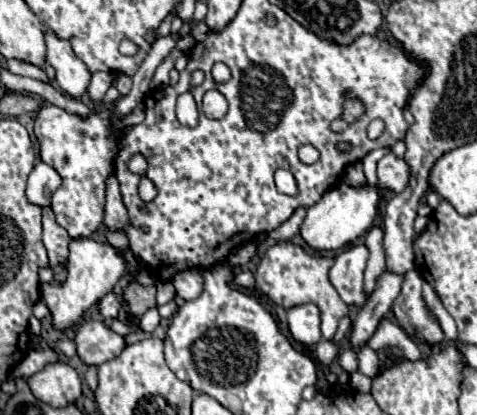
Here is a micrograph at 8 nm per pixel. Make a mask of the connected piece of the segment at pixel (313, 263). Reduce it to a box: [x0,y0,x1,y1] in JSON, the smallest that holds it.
[255,244,349,340]

